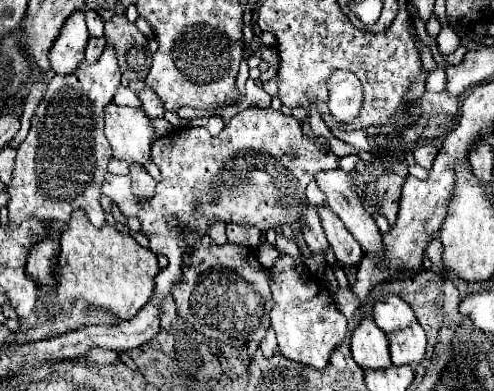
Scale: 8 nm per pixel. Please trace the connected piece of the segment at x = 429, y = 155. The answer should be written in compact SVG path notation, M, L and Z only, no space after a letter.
M427 143L427 145L417 147L417 149L413 151L413 155L415 155L417 165L421 165L421 167L425 167L425 169L431 169L431 165L433 165L433 161L435 161L435 157L437 157L437 147L431 145L431 143Z

